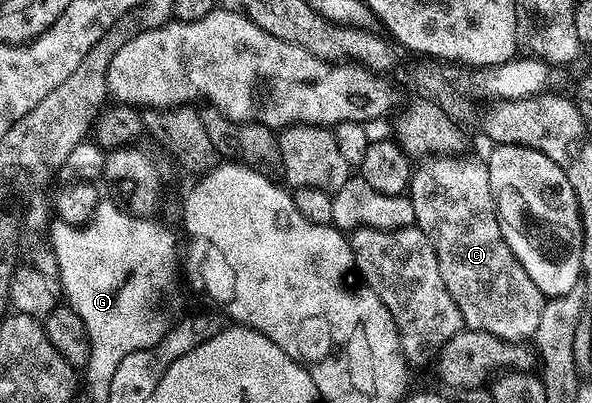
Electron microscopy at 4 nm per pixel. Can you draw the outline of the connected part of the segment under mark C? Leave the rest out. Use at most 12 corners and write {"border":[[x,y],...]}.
{"border":[[486,161],[414,167],[415,225],[466,329],[534,339],[545,296]]}

